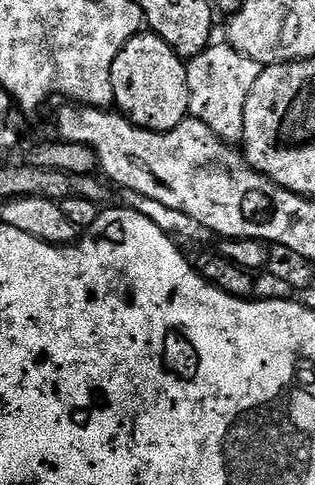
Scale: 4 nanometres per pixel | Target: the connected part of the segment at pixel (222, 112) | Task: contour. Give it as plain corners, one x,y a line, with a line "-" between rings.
212,43
205,51
186,62
189,79
190,116
205,123
209,131
228,143
242,142
245,131
245,99
253,91
253,83
262,75
264,66
258,65
249,55
241,55
226,43

